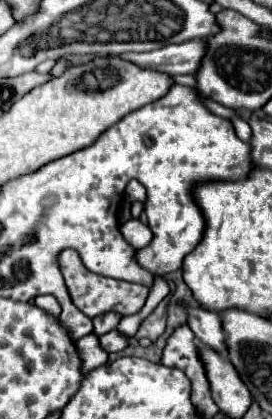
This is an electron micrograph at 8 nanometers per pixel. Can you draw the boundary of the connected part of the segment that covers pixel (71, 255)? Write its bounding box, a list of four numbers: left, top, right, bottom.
[60,249,150,319]

